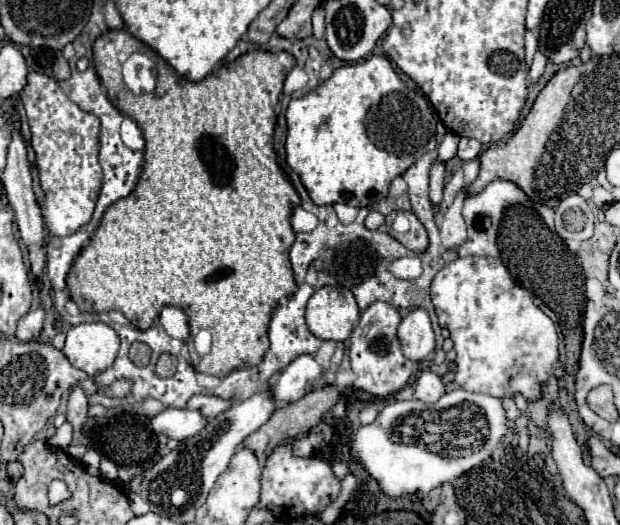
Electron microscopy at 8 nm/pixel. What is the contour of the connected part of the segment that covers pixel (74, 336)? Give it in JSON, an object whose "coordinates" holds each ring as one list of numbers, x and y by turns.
{"coordinates":[[82,323,66,333,62,351,74,367,96,375,114,363,118,347,120,339,106,323]]}

